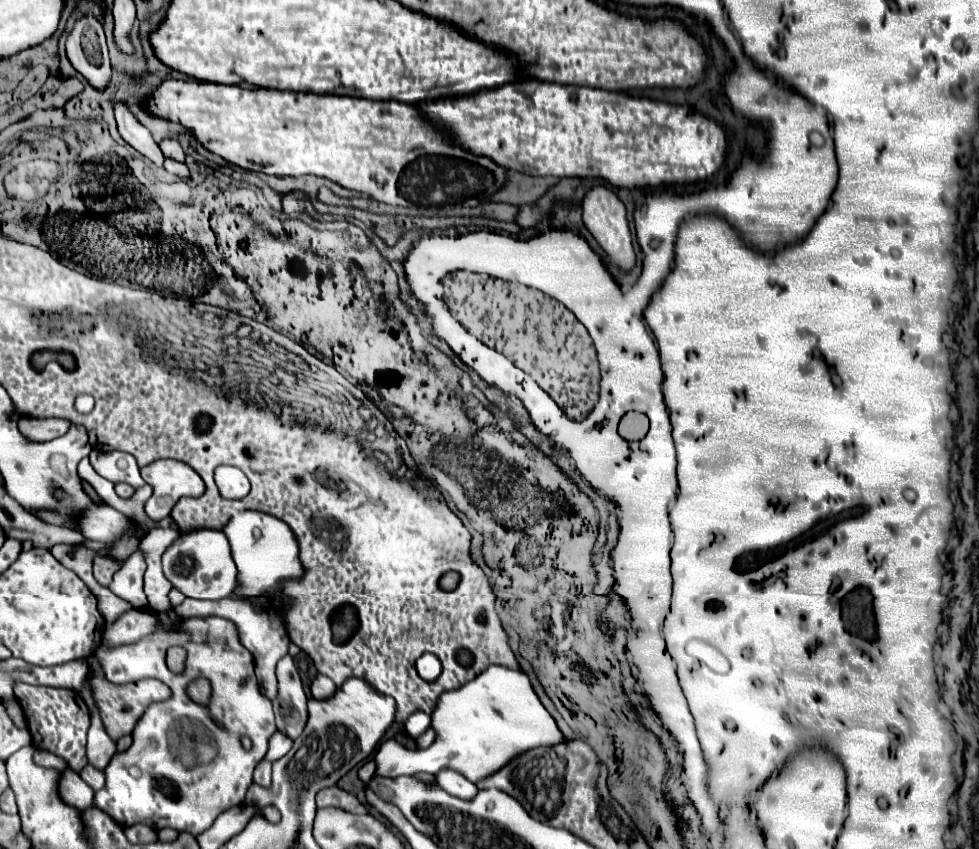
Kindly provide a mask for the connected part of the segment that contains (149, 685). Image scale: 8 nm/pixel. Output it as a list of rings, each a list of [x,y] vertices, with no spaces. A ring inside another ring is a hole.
[[[90,656],[92,664],[96,664],[96,676],[92,676],[92,700],[96,700],[96,708],[100,708],[100,718],[104,720],[104,728],[112,740],[118,740],[124,734],[130,734],[134,730],[136,720],[142,716],[142,712],[148,708],[148,704],[170,698],[170,688],[160,680],[140,680],[136,684],[112,684],[106,680],[104,670],[100,668],[100,662],[96,656]]]

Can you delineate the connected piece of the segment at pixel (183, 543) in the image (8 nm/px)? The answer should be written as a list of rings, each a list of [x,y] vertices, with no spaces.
[[[192,530],[182,532],[162,554],[164,576],[188,598],[222,600],[234,596],[238,588],[236,562],[222,530]]]

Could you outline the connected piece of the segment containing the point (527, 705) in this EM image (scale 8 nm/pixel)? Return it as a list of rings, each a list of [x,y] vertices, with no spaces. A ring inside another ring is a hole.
[[[488,666],[462,688],[444,692],[436,704],[436,712],[438,722],[434,726],[434,744],[426,750],[406,750],[396,740],[384,740],[374,754],[378,764],[376,774],[436,774],[450,768],[476,784],[478,780],[484,780],[484,776],[498,772],[504,764],[508,764],[508,760],[520,756],[520,752],[564,742],[556,720],[540,702],[530,678],[506,666]]]

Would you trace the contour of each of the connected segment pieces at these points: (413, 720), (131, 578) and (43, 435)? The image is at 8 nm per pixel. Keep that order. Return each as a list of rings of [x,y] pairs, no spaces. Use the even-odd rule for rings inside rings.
[[[416,712],[408,718],[406,728],[412,728],[412,736],[418,738],[422,732],[426,732],[430,728],[430,714],[426,712]]]
[[[137,550],[124,564],[118,568],[114,574],[114,580],[110,584],[110,590],[128,600],[134,608],[144,610],[146,608],[146,596],[144,596],[144,572],[146,572],[146,562],[143,554]]]
[[[20,418],[18,428],[24,436],[32,440],[52,440],[66,433],[66,430],[72,426],[72,422],[64,418]]]

